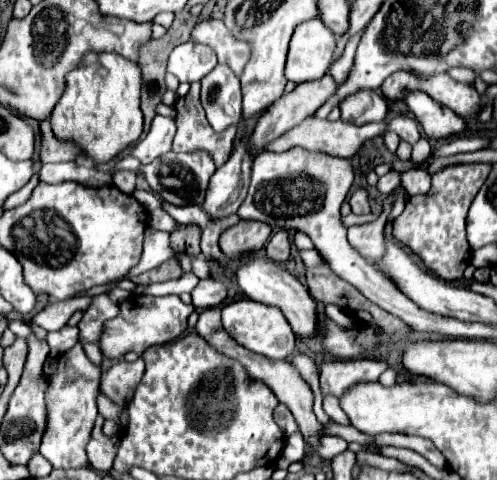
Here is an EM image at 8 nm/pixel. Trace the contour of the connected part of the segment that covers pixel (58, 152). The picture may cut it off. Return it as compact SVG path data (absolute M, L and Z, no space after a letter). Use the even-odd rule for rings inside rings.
M50 120L40 122L40 162L48 164L48 162L70 162L76 156L80 156L80 150L68 142L60 142L54 138L52 128L50 128Z

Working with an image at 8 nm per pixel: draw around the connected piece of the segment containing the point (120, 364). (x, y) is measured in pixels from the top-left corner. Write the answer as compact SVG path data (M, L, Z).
M140 356L134 362L120 360L108 371L101 372L101 391L115 404L126 406L132 399L136 386L145 371L145 362Z

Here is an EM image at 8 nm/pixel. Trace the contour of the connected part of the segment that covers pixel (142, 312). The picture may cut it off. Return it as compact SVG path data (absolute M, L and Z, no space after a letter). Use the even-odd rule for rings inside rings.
M132 294L124 302L120 302L120 312L116 318L104 322L102 336L100 336L100 350L102 356L108 360L120 360L128 352L136 352L138 356L156 344L166 344L170 340L180 338L188 328L188 316L194 312L192 304L184 304L178 296L140 296Z

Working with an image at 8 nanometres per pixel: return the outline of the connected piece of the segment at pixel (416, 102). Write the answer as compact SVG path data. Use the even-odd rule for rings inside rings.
M422 92L408 94L404 102L414 112L416 120L422 126L422 132L428 138L448 138L454 134L462 134L466 130L464 118L456 116L456 112L452 112L450 108L436 104L430 96Z

